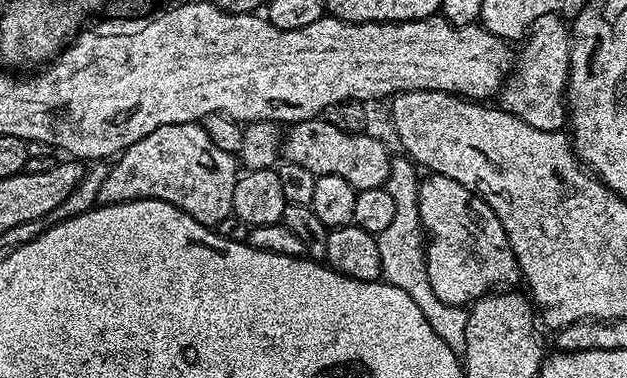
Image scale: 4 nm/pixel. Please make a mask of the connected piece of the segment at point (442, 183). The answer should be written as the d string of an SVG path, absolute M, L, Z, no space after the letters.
M440 173L424 176L419 183L419 224L425 234L429 283L446 305L467 307L500 287L520 284L519 264L501 219L461 183Z

